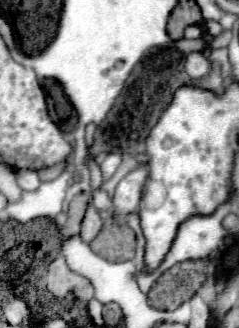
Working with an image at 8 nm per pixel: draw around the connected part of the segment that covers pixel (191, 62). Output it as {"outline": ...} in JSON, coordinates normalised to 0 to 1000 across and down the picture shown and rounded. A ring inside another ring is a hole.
{"outline":[[[812,155],[795,162],[795,174],[778,174],[778,223],[795,229],[795,241],[845,241],[870,216],[879,216],[879,186],[862,162]]]}

